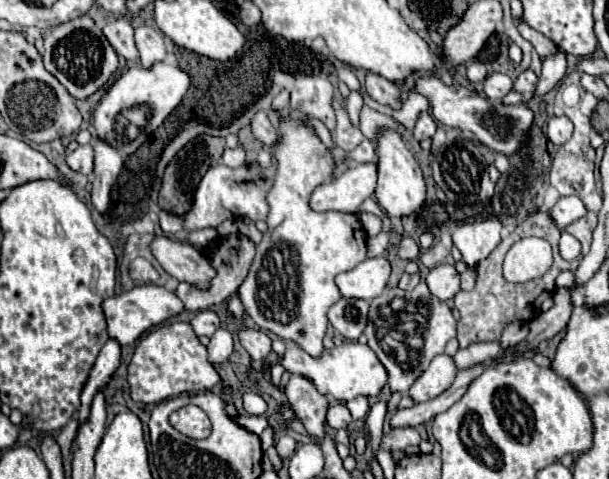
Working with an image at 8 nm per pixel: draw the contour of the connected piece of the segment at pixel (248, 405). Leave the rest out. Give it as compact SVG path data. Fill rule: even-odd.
M244 393L242 399L244 399L244 409L246 409L250 415L264 415L264 413L268 411L266 401L264 401L258 393Z

